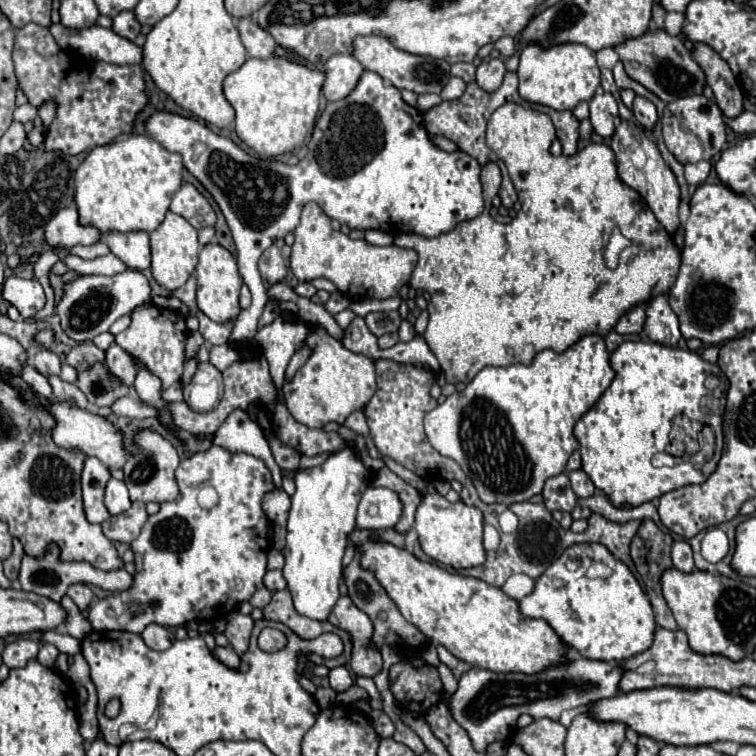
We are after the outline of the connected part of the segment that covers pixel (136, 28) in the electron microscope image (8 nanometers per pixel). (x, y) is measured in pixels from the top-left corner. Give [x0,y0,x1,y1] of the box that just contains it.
[113,12,141,40]

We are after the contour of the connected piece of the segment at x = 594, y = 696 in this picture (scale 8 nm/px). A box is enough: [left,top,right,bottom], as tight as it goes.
[451,658,623,752]

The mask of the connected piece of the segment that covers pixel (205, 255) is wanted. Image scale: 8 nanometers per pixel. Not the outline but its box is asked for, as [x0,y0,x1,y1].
[195,244,243,324]

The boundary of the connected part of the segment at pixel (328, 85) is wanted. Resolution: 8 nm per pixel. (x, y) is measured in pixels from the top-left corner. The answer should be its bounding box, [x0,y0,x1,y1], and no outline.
[323,54,363,102]

